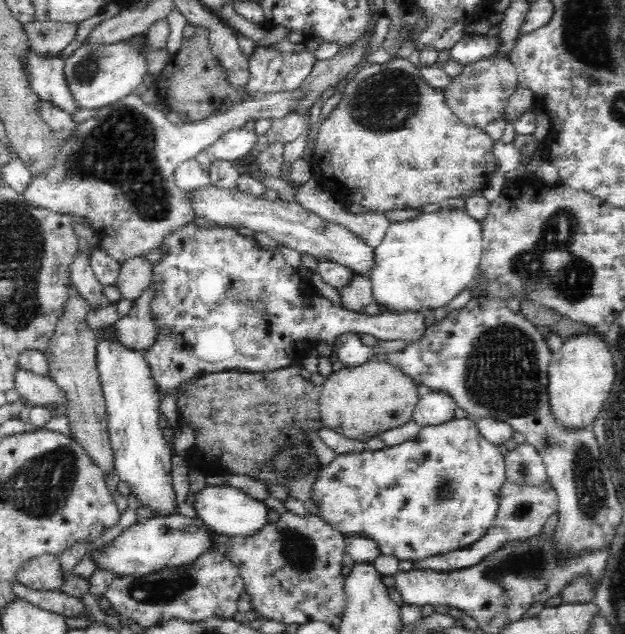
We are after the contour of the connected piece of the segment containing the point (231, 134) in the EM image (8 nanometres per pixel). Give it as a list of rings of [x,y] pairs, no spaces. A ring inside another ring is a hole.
[[[243,126],[228,131],[220,137],[212,146],[200,151],[196,155],[196,161],[207,172],[213,157],[225,161],[239,162],[241,158],[250,153],[258,142],[254,130],[244,129]]]

